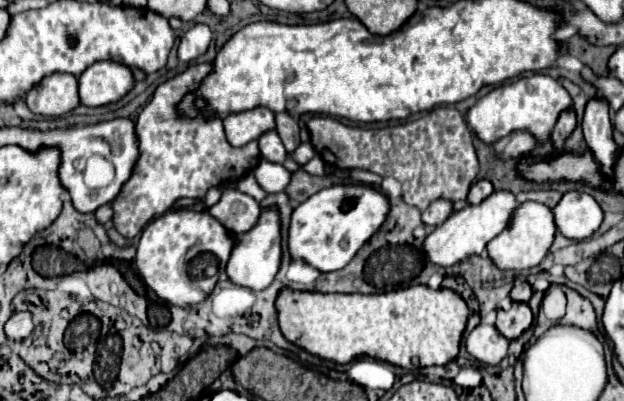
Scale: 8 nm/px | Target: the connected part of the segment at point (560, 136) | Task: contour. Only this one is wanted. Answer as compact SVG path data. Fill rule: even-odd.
M572 110L560 114L560 120L556 122L556 128L552 132L552 144L554 144L554 150L560 154L564 150L564 142L568 140L568 136L574 132L576 128L576 116Z

